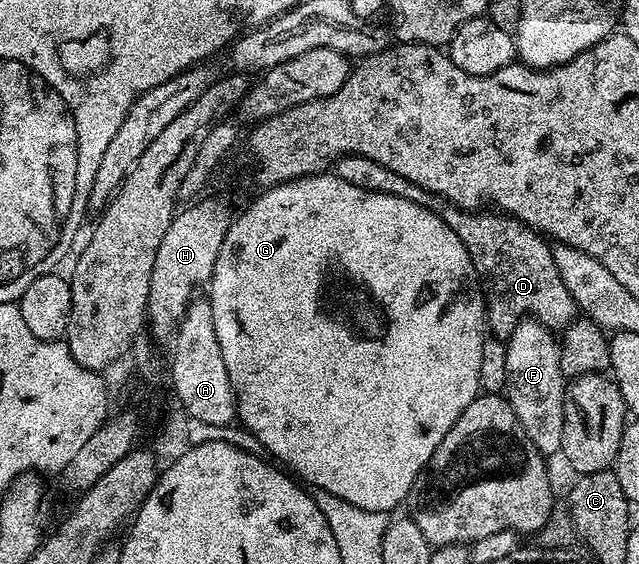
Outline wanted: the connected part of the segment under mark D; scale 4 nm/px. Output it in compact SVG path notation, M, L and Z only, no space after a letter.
M341 154L335 159L334 173L336 177L346 180L346 184L354 184L354 188L408 198L414 204L434 211L455 232L458 240L466 244L466 252L470 252L472 267L476 269L478 285L484 295L487 329L491 333L493 330L500 340L508 339L525 316L535 318L553 332L570 325L577 317L578 307L574 296L567 291L555 267L553 247L532 227L516 221L511 214L462 210L453 202L445 202L437 194L426 192L426 188L410 184L406 176L390 172L390 168L378 164L378 160L370 160L370 156Z

